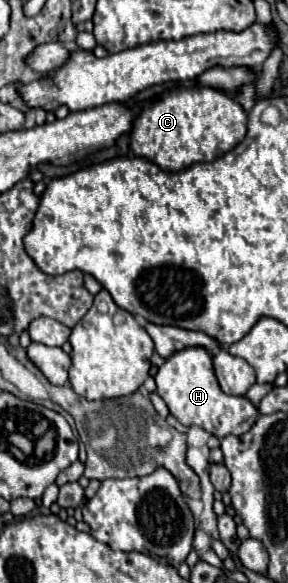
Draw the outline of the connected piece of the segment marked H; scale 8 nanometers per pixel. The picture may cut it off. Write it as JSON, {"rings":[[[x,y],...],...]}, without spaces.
{"rings":[[[186,348],[170,356],[156,374],[156,386],[160,398],[168,404],[170,414],[184,426],[198,426],[216,438],[224,438],[228,434],[240,436],[248,432],[254,424],[258,408],[244,396],[228,396],[220,390],[218,380],[214,376],[212,358],[204,348]]]}

